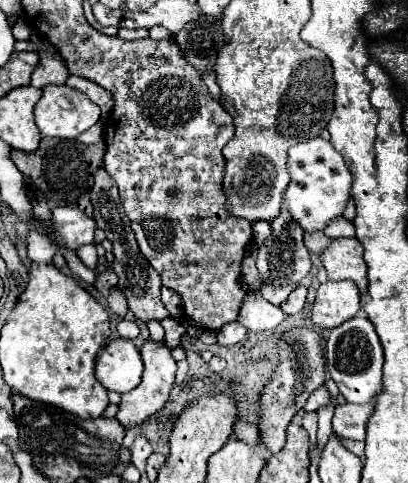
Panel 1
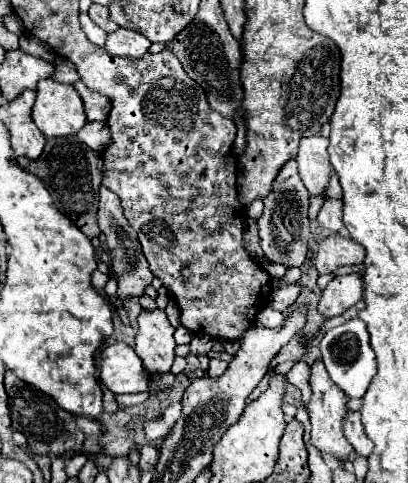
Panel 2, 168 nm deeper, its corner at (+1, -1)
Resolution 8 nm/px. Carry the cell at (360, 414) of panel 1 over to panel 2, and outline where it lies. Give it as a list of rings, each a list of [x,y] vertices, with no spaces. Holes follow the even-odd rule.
[[[348,412],[346,414],[346,418],[344,418],[344,436],[354,446],[358,456],[368,458],[368,454],[372,454],[372,442],[364,434],[360,412]]]

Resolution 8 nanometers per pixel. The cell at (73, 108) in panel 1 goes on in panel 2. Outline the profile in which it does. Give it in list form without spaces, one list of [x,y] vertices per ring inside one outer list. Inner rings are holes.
[[[52,78],[38,82],[32,118],[40,132],[48,138],[78,134],[78,130],[86,124],[84,106],[74,86],[58,84]]]

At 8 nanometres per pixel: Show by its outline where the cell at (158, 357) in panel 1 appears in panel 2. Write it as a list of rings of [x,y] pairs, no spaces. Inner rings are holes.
[[[160,308],[144,310],[138,316],[138,332],[134,350],[150,372],[170,372],[174,362],[174,326]]]

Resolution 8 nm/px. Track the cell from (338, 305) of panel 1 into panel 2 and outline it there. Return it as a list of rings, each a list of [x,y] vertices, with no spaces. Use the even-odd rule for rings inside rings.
[[[356,272],[346,276],[336,276],[322,290],[318,312],[324,314],[326,318],[340,316],[358,300],[362,300],[362,276]]]

